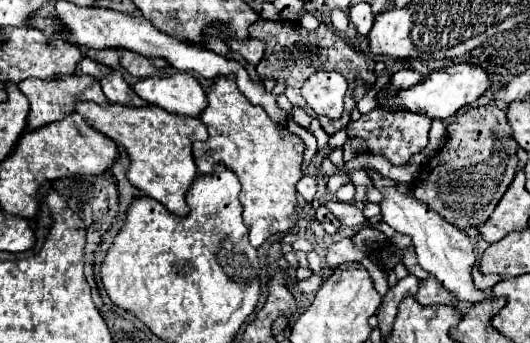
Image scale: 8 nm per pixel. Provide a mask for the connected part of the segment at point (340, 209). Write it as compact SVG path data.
M326 200L324 206L328 208L328 212L332 212L342 226L350 226L356 228L360 226L360 210L354 204L346 204L346 202L338 202L338 200Z

